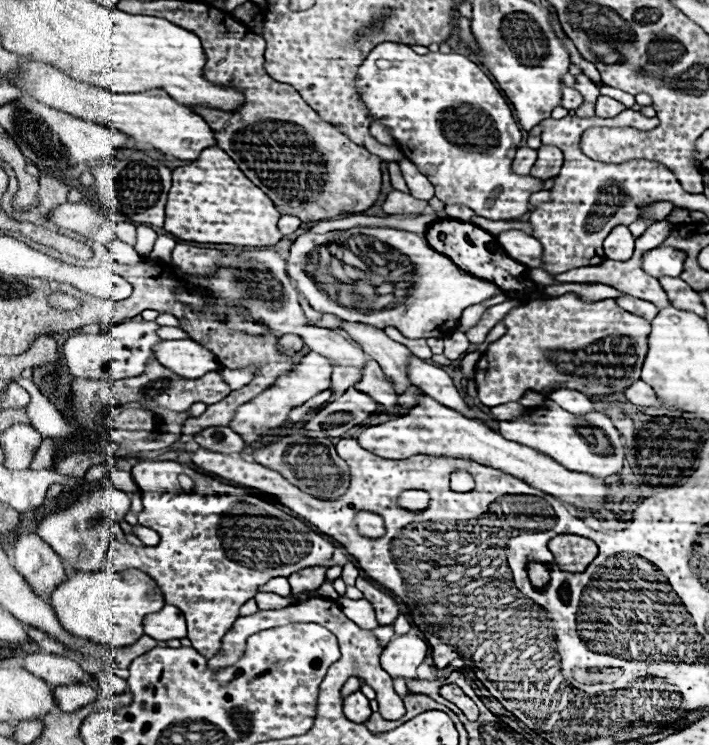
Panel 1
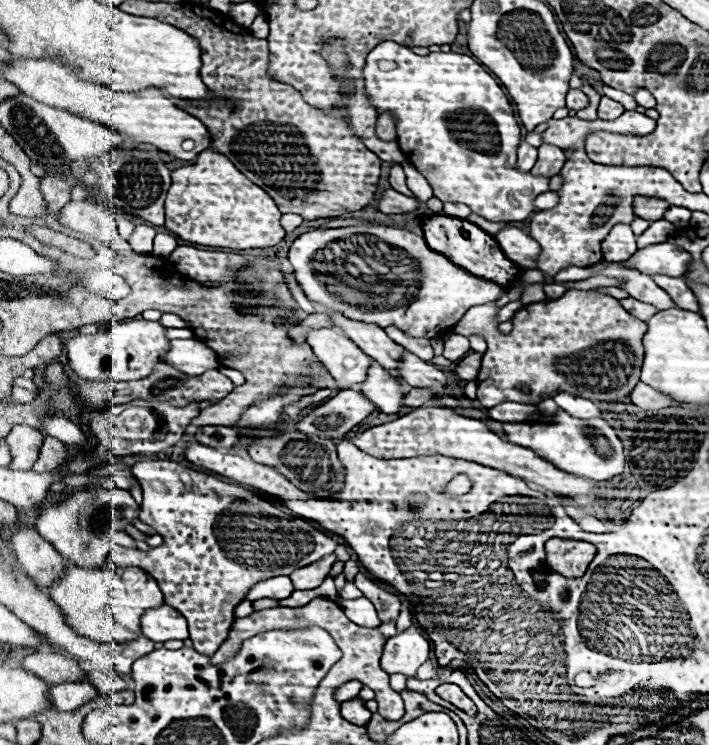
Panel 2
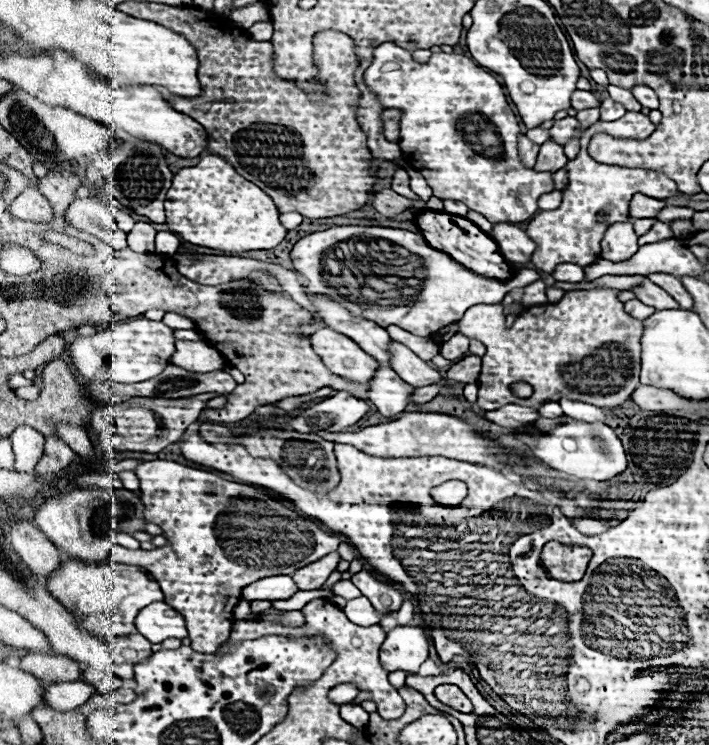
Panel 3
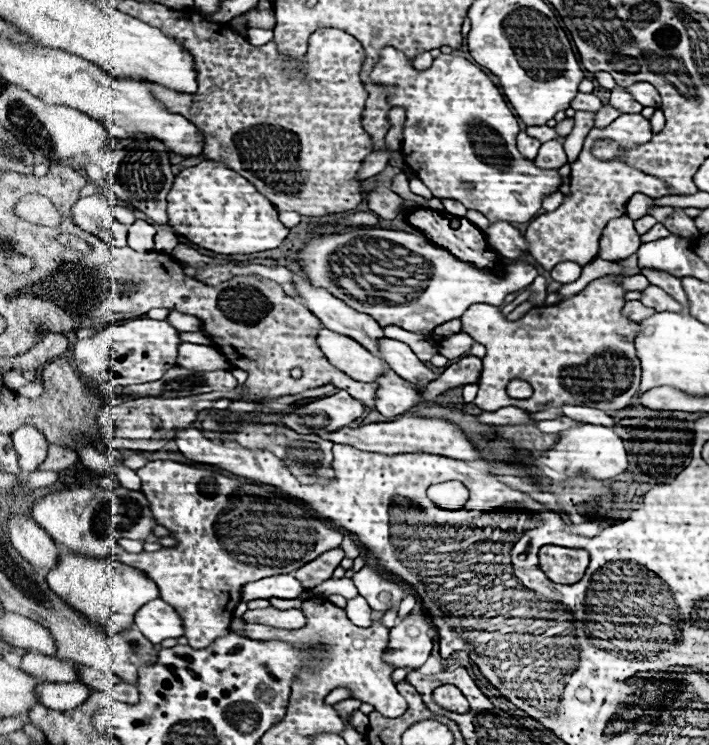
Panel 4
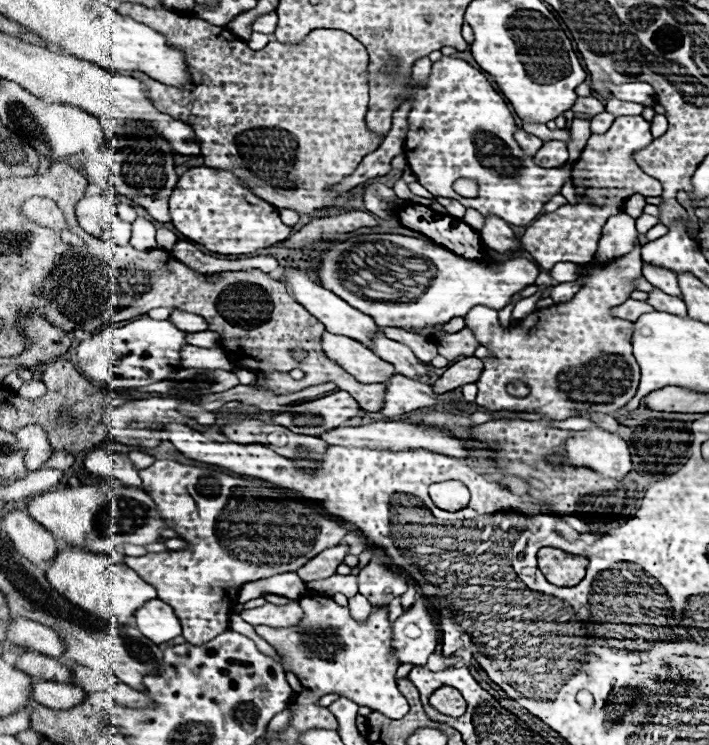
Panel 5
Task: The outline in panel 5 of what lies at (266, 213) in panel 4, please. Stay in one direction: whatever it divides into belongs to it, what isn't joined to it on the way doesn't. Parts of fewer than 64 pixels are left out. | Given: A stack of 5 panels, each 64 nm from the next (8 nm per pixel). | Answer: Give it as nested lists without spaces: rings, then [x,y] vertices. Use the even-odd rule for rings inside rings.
[[[210,166],[190,168],[178,178],[170,196],[170,214],[180,234],[218,254],[252,254],[254,250],[276,246],[292,232],[282,224],[276,208],[254,196],[238,176]]]

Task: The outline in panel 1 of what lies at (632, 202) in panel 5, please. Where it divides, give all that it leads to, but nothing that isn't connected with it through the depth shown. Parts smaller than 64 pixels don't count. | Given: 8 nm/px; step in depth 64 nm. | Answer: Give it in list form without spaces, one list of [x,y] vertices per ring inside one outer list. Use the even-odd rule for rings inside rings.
[[[658,202],[658,204],[650,204],[650,206],[644,206],[642,208],[642,214],[646,218],[652,218],[652,220],[664,220],[670,212],[672,212],[672,204],[670,202]]]

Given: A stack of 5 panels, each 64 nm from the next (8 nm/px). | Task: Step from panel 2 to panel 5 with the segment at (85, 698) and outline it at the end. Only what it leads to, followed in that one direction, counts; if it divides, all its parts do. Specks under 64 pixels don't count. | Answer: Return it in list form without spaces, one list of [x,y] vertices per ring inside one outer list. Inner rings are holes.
[[[40,680],[40,682],[34,682],[32,698],[34,702],[46,708],[72,708],[74,704],[80,704],[86,698],[86,692],[74,684]]]

